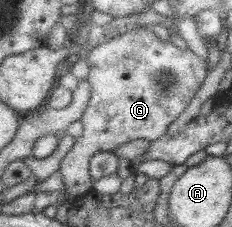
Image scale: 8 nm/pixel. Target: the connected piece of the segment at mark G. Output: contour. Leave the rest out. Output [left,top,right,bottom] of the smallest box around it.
[59,28,209,198]

